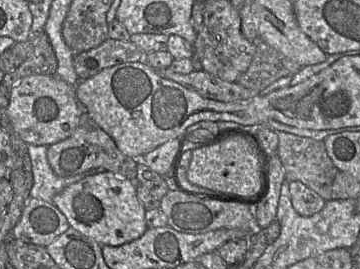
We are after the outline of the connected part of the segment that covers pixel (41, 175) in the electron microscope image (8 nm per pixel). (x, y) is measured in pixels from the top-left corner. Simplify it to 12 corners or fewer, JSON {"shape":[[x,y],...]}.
{"shape":[[28,145],[33,174],[31,198],[53,203],[64,188],[96,168],[72,177],[59,177],[47,160],[45,145]]}

